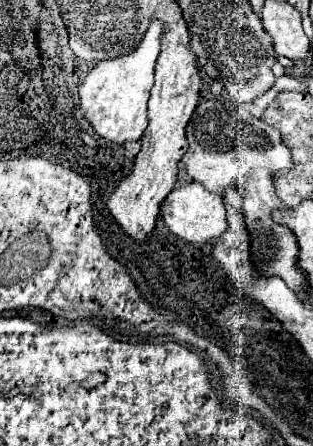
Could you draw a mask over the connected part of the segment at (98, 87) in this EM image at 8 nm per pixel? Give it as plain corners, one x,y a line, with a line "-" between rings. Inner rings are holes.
154,19
146,35
142,37
138,49
130,53
130,57
100,61
80,85
80,107
86,121
96,135
116,145
124,145
126,141
138,141
146,129
146,103
154,85
154,65
160,53
160,25
162,23

